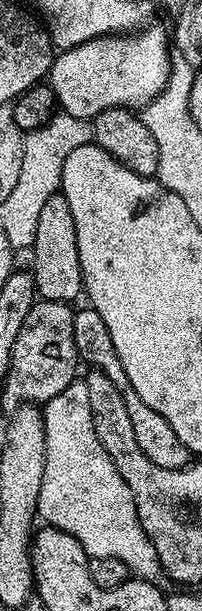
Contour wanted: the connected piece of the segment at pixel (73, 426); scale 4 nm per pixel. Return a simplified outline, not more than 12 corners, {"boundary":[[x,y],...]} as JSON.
{"boundary":[[86,383],[44,402],[36,508],[88,557],[162,577],[134,495],[94,435]]}

